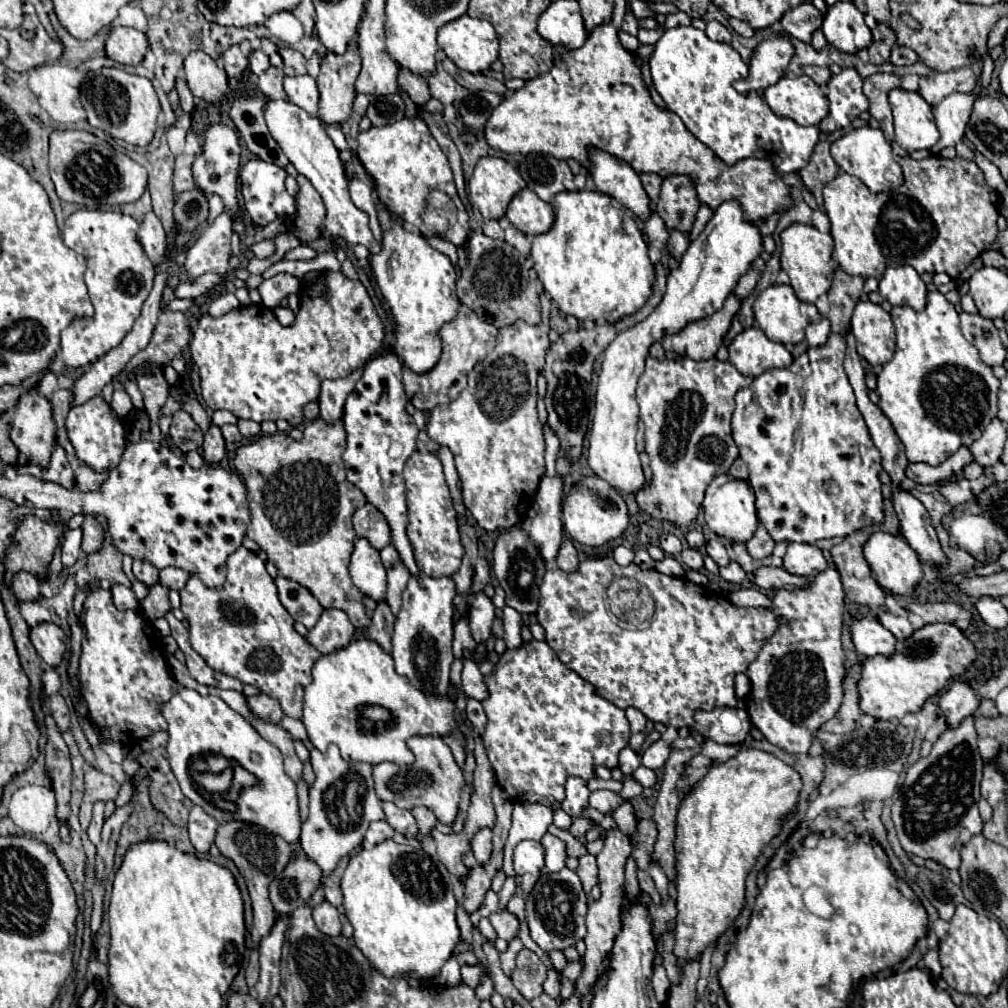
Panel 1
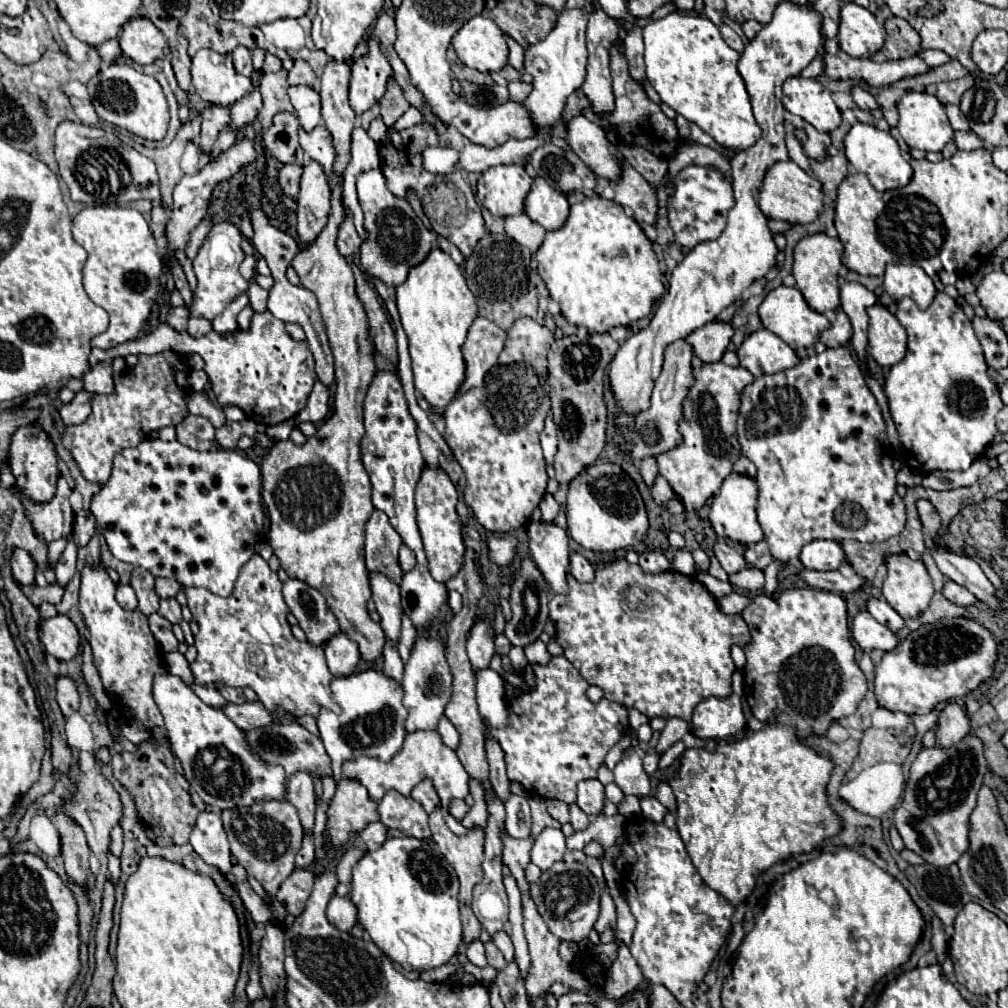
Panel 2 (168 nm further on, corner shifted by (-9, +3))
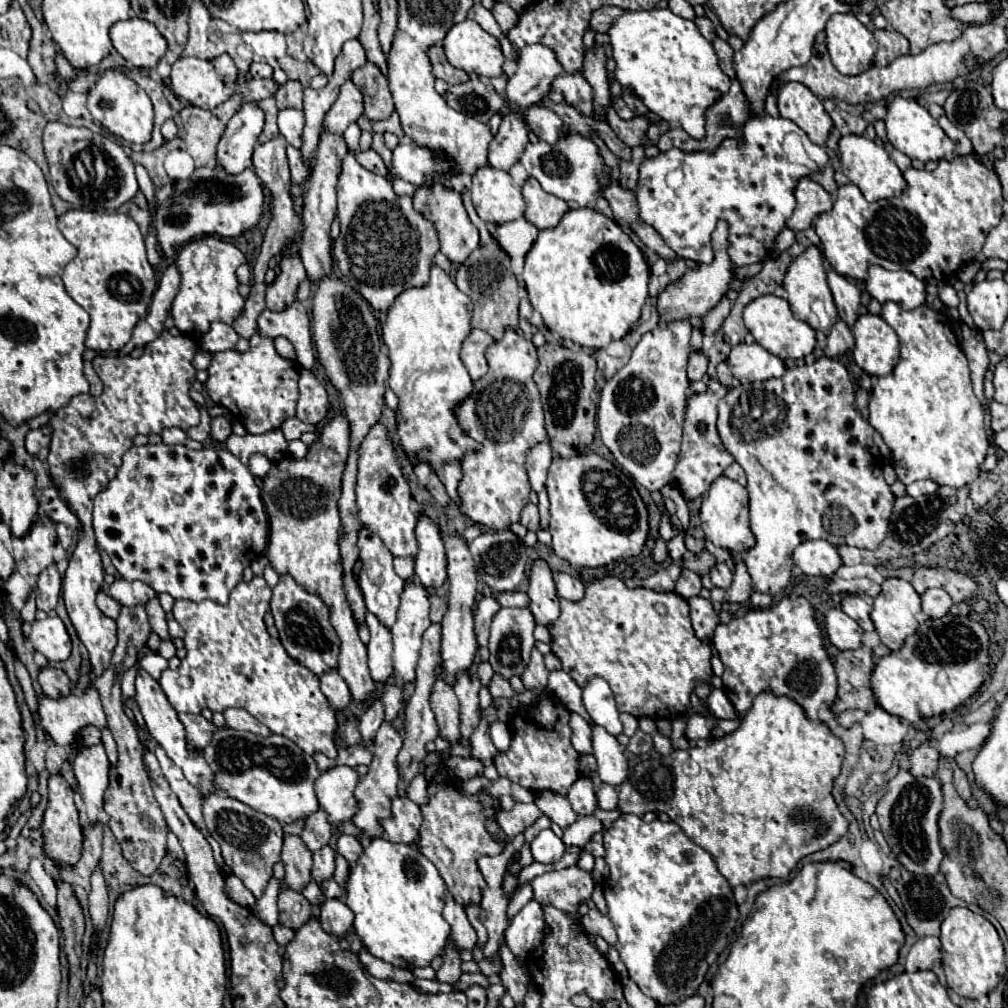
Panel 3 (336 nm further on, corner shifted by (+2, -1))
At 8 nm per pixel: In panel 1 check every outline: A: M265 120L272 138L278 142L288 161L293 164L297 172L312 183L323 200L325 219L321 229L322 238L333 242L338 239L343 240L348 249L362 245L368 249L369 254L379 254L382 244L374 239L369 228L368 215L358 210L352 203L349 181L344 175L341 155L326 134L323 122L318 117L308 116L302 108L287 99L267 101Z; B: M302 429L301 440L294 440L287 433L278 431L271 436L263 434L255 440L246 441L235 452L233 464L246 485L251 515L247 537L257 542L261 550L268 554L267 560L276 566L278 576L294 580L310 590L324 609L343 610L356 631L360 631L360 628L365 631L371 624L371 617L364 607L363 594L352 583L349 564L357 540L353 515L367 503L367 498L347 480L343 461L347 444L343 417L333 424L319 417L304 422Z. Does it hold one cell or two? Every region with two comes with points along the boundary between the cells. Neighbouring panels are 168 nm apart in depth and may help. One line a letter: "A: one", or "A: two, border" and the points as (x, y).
A: one
B: one

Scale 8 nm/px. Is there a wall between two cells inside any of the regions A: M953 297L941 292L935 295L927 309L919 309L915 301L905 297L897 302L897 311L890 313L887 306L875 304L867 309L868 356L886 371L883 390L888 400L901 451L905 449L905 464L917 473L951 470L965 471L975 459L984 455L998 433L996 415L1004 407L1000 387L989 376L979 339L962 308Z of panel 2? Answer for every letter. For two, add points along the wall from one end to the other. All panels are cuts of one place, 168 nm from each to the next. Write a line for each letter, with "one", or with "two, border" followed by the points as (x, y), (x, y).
A: two, border (894, 314), (906, 335), (906, 351), (895, 364), (886, 369)

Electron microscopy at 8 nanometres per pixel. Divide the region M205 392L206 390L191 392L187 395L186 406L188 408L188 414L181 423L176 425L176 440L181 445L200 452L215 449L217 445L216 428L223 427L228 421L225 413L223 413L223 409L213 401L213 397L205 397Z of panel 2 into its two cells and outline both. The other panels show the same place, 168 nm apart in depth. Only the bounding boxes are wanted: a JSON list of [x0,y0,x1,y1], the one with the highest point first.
[[187,392,228,428],[176,414,217,452]]

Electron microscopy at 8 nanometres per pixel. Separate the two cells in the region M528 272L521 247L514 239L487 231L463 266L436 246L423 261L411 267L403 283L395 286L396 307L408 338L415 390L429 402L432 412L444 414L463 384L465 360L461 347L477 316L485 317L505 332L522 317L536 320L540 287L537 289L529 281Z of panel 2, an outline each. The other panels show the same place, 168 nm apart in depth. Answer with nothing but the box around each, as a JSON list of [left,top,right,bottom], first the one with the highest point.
[[463,231,540,332],[395,246,478,415]]

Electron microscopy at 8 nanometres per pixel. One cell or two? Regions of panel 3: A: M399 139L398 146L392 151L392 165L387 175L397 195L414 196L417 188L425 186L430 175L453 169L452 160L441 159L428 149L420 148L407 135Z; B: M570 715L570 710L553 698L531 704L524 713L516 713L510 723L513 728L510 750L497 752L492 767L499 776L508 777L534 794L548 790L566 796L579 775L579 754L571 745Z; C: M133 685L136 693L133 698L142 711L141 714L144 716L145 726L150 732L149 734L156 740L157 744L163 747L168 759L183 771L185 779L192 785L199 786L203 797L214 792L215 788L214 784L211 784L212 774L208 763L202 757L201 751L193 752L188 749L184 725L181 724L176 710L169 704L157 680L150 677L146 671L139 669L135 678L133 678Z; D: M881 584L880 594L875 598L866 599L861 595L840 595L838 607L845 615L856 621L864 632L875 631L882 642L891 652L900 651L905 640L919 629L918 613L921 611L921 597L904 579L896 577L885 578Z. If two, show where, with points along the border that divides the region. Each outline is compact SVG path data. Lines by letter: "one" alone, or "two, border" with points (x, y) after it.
A: two, border (389, 175), (402, 178), (416, 188)
B: one
C: one
D: two, border (871, 600), (872, 607), (869, 612), (869, 618), (875, 630)

